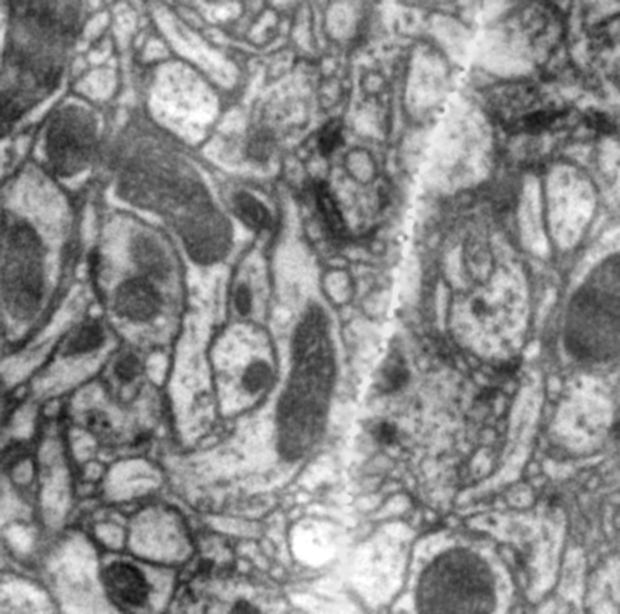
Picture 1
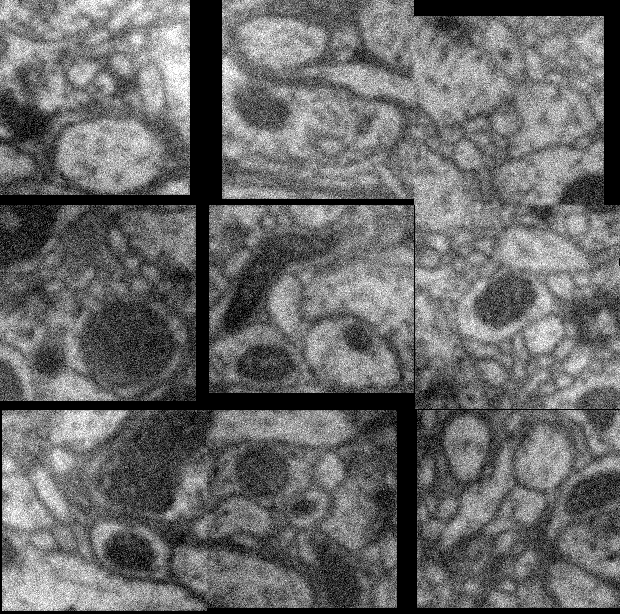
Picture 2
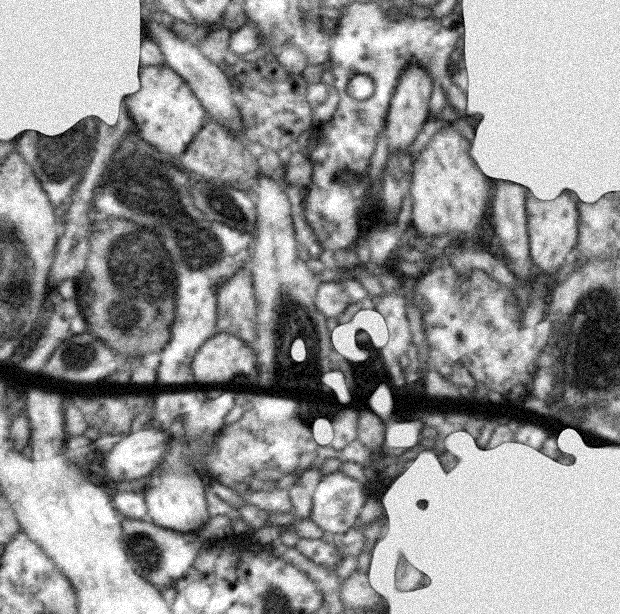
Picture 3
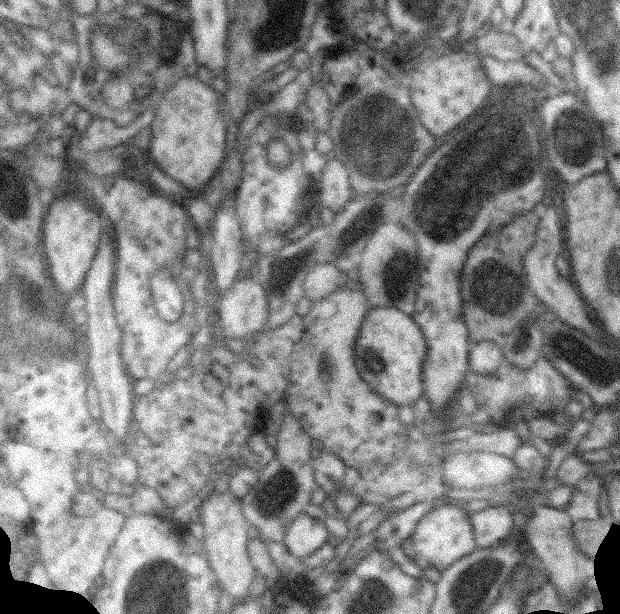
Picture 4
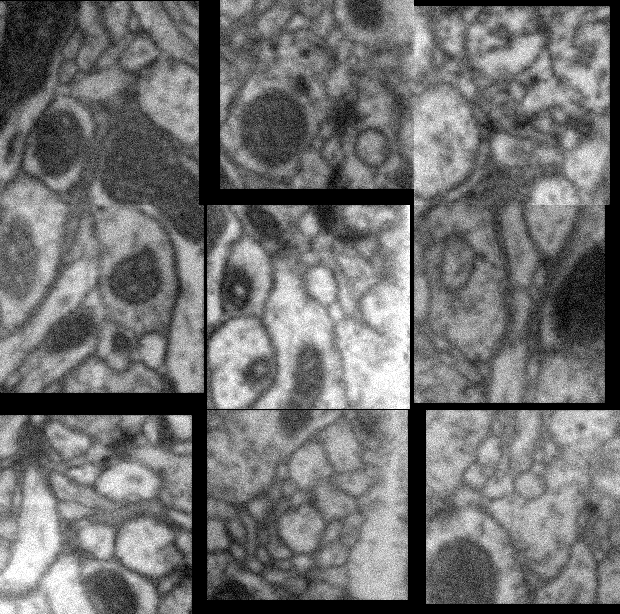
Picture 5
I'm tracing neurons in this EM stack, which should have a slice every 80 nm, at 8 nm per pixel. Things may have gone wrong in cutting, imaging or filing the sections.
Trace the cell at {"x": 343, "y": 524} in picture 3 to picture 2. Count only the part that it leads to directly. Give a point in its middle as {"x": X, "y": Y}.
{"x": 542, "y": 335}

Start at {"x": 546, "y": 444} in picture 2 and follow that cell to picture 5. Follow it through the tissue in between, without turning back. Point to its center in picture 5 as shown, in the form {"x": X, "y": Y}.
{"x": 145, "y": 545}

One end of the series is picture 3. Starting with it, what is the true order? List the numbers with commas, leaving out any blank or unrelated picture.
3, 1, 5, 4, 2

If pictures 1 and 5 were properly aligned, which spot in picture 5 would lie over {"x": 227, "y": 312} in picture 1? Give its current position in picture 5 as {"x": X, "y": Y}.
{"x": 225, "y": 312}

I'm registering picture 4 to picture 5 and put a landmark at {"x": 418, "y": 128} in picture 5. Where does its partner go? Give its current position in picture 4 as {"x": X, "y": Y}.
{"x": 203, "y": 133}

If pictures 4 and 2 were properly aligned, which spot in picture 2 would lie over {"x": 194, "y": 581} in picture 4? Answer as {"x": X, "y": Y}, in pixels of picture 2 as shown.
{"x": 591, "y": 219}

